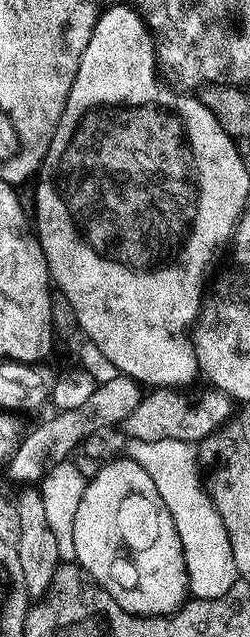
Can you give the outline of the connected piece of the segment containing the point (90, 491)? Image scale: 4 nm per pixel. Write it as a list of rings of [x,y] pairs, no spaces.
[[[115,456],[104,461],[98,468],[100,470],[92,478],[90,475],[89,481],[84,485],[81,504],[77,504],[77,512],[73,516],[74,561],[83,567],[83,571],[91,577],[91,581],[98,582],[102,590],[109,592],[109,596],[113,596],[113,600],[117,600],[117,604],[121,604],[121,608],[125,608],[125,612],[140,614],[143,618],[156,618],[162,614],[174,614],[189,598],[187,569],[185,568],[185,556],[183,555],[183,545],[179,539],[179,533],[173,524],[173,516],[169,512],[169,508],[165,508],[165,500],[161,496],[161,492],[157,492],[157,484],[153,484],[153,480],[149,480],[149,472],[145,472],[145,468],[141,468],[141,464],[134,457],[120,458],[120,456]]]

